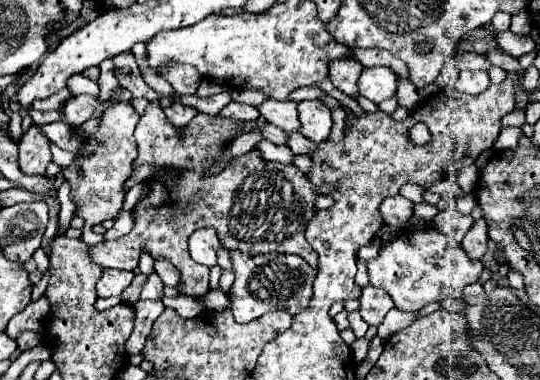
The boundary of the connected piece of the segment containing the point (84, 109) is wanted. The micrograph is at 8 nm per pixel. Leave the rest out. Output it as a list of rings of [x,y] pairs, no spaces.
[[[78,94],[74,98],[70,98],[64,106],[64,116],[66,122],[74,128],[78,128],[82,122],[90,120],[94,110],[100,106],[100,100],[96,96],[88,96],[88,94]]]

